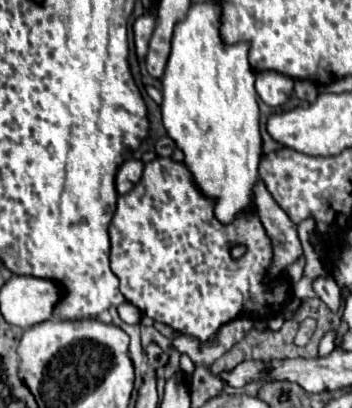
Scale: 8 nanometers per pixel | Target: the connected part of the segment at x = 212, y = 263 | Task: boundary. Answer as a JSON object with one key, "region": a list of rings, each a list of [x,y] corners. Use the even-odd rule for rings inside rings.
{"region":[[[155,158],[145,166],[139,184],[131,192],[119,196],[117,210],[109,226],[111,270],[121,280],[121,294],[125,300],[135,304],[149,318],[199,342],[215,340],[219,328],[241,314],[251,320],[275,316],[295,296],[287,276],[267,280],[273,262],[273,246],[259,220],[257,208],[251,206],[247,214],[237,214],[231,224],[221,224],[215,218],[213,208],[215,202],[201,194],[183,162]],[[231,246],[245,246],[247,250],[241,258],[233,260]]]}

